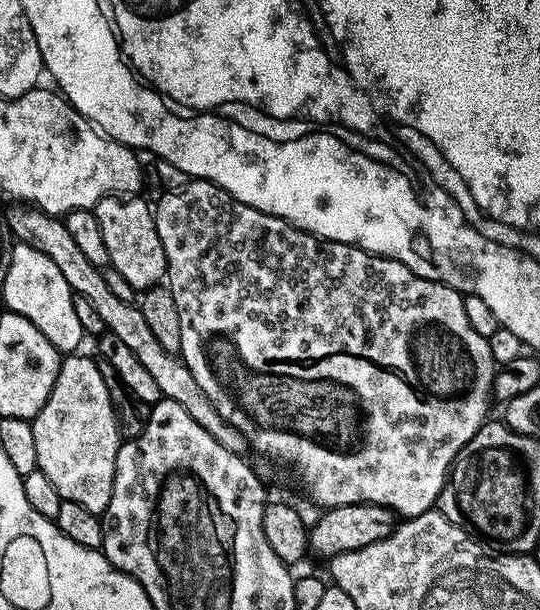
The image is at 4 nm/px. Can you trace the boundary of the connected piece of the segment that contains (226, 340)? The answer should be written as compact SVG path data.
M193 179L184 189L165 191L161 195L157 205L155 201L153 218L167 259L167 286L178 307L182 336L179 356L187 371L195 375L199 391L211 399L211 407L245 436L250 450L265 457L278 457L285 465L294 465L302 483L309 485L308 496L317 506L334 509L351 503L375 503L392 509L401 519L430 512L438 504L458 451L481 430L490 416L493 376L499 368L491 355L489 339L479 335L467 320L467 311L463 311L465 297L441 281L415 275L415 271L390 257L378 257L358 245L323 241L312 233L304 233L281 217L239 203L226 189L210 181Z

